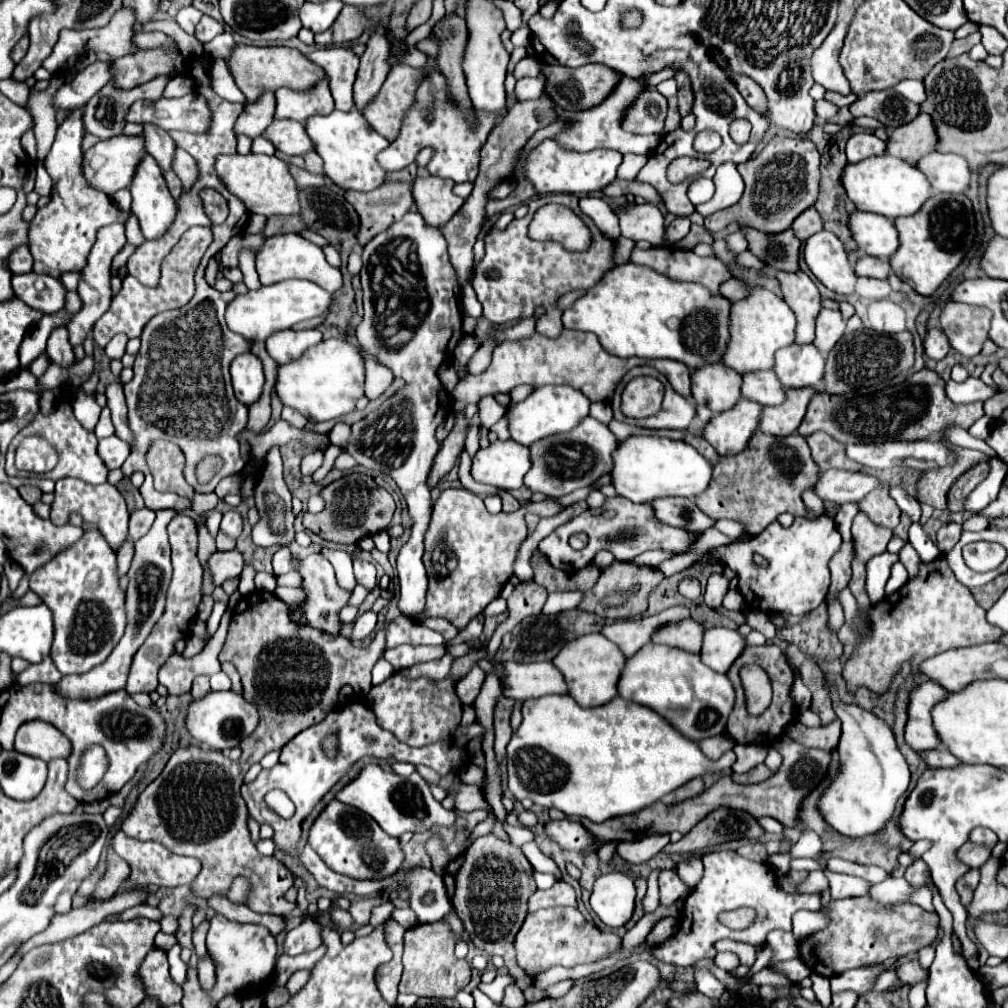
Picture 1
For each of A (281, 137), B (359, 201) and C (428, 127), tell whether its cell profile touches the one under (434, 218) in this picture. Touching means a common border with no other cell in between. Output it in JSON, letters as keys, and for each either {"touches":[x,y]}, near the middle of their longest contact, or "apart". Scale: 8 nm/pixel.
{"A":"apart","B":{"touches":[412,194]},"C":{"touches":[444,178]}}

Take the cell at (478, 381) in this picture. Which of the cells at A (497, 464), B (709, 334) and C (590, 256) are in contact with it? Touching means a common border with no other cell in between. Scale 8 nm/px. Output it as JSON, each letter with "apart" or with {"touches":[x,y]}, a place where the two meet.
{"A":"apart","B":{"touches":[599,342]},"C":{"touches":[547,335]}}

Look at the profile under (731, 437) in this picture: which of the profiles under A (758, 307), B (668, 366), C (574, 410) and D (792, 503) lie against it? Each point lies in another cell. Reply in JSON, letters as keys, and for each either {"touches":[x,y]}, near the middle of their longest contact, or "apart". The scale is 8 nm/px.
{"A":"apart","B":"apart","C":"apart","D":{"touches":[742,450]}}

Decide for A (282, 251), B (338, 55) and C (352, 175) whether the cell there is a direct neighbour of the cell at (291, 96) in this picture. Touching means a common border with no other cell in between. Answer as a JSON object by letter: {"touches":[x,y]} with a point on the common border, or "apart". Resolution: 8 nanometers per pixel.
{"A":"apart","B":{"touches":[331,94]},"C":{"touches":[319,114]}}

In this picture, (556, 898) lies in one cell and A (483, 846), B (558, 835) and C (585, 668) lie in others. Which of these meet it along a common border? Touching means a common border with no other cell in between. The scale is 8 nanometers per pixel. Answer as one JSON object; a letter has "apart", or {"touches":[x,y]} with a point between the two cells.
{"A":{"touches":[527,900]},"B":"apart","C":"apart"}

